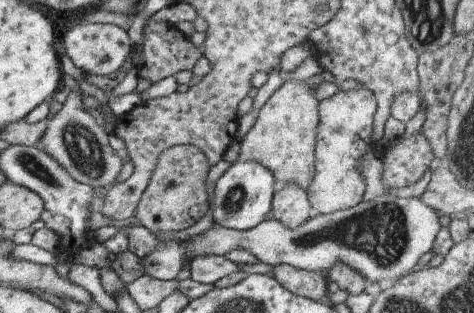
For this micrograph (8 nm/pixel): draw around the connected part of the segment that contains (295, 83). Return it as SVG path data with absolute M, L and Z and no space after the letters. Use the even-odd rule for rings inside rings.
M286 80L284 84L268 98L259 111L255 124L243 137L240 145L240 153L237 160L254 160L272 172L277 187L286 184L298 184L304 192L308 192L312 178L315 175L315 146L316 134L318 134L318 100L314 93L310 92L308 82L298 80Z

